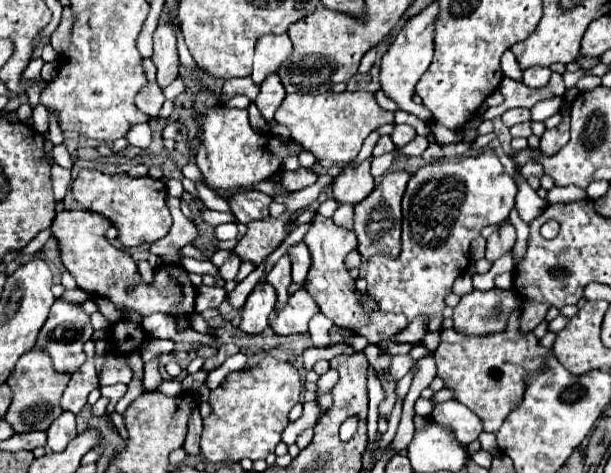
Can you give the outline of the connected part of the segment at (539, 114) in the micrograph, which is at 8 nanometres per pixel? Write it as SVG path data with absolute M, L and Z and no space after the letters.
M552 96L552 98L546 98L546 100L540 100L538 104L532 106L532 120L540 120L544 122L546 118L550 118L552 114L560 112L560 106L562 106L564 98L562 96Z

